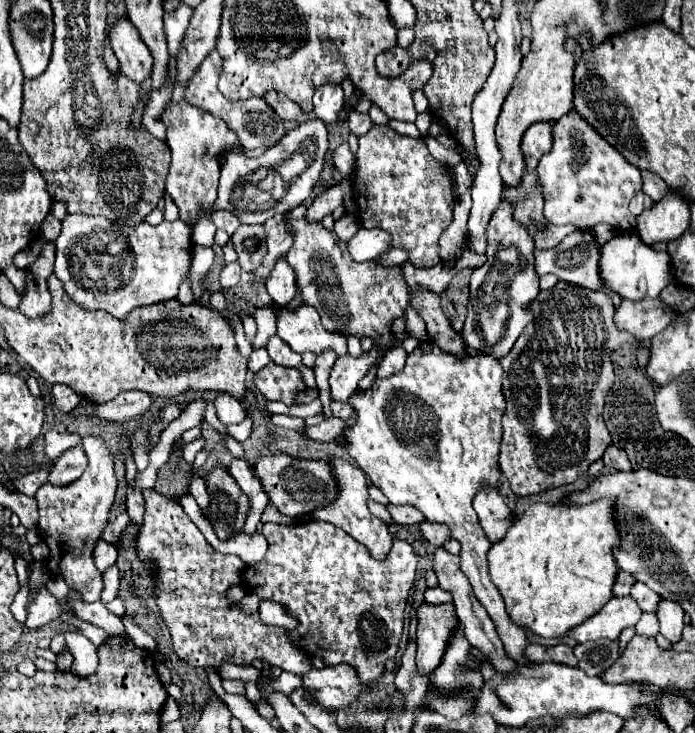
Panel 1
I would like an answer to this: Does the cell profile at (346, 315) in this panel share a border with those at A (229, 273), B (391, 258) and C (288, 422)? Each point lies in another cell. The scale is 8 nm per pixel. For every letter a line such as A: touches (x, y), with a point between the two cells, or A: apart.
A: apart
B: touches (385, 266)
C: apart

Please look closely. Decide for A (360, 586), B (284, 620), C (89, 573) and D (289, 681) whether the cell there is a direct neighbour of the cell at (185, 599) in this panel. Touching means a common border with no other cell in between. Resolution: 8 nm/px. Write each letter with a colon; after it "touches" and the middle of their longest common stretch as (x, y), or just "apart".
A: touches (352, 667)
B: touches (272, 624)
C: apart
D: touches (295, 675)

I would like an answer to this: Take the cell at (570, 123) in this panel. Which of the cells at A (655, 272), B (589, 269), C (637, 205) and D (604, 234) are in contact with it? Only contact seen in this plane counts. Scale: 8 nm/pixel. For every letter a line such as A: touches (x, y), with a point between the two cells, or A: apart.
A: touches (626, 231)
B: touches (583, 229)
C: touches (630, 202)
D: touches (607, 224)

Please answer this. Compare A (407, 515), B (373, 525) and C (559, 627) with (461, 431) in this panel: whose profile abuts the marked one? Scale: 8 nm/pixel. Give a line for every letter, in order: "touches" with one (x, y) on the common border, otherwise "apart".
A: touches (410, 505)
B: touches (363, 472)
C: touches (499, 591)

